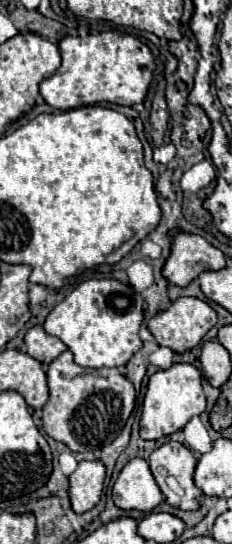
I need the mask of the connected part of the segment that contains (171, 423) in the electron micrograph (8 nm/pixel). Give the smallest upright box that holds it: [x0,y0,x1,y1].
[139,363,205,439]

